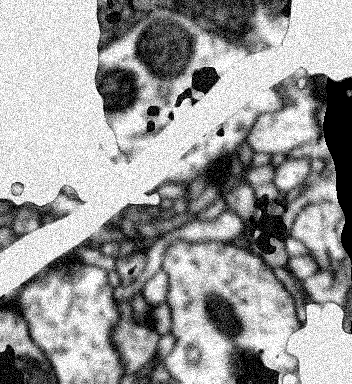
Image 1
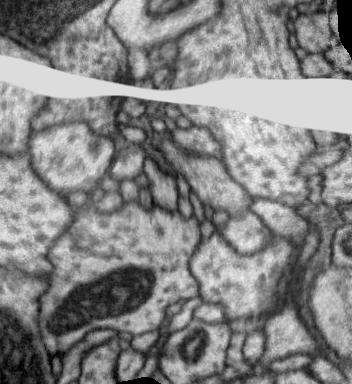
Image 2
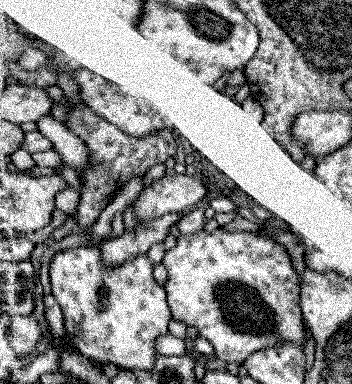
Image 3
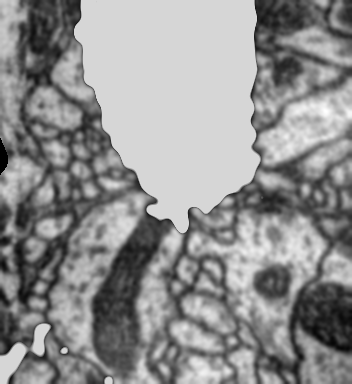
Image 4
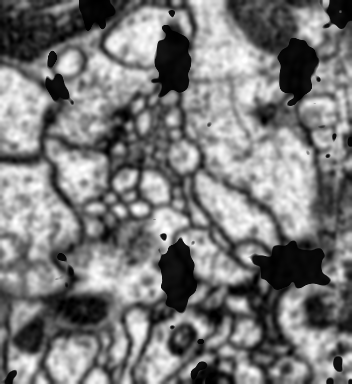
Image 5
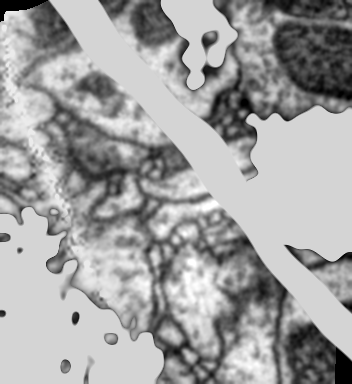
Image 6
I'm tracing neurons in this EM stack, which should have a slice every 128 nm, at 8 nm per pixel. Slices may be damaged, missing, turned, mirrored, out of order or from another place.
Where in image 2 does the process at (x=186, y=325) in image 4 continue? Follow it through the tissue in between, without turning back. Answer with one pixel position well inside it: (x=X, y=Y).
(x=127, y=366)

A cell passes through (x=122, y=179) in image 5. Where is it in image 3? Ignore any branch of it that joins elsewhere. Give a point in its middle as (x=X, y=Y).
(x=222, y=205)

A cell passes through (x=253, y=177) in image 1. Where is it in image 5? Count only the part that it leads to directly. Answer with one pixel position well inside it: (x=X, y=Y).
(x=317, y=111)

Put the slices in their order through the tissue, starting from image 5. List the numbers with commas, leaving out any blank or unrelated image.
5, 2, 3, 6, 1, 4

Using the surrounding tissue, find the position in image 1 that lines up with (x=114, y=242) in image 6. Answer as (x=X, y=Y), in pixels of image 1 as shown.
(x=208, y=276)

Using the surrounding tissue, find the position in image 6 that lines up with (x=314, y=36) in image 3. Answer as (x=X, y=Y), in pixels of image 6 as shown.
(x=316, y=47)

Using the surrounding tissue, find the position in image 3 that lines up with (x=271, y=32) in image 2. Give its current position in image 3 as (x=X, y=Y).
(x=75, y=100)

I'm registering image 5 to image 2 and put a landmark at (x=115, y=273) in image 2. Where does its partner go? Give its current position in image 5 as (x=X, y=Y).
(x=99, y=275)

